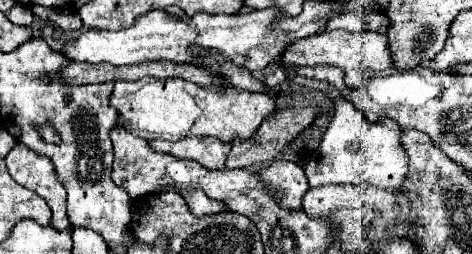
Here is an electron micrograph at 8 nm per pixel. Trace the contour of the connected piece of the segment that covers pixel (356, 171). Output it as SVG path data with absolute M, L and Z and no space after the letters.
M288 76L296 84L312 86L326 92L336 104L336 116L328 126L324 140L314 156L314 162L306 166L306 178L312 188L322 184L376 184L382 188L398 188L408 172L408 156L400 142L400 128L390 124L390 120L382 120L382 124L374 124L366 120L352 104L346 104L338 92L334 92L328 84L314 84L314 80L302 80L302 76Z

